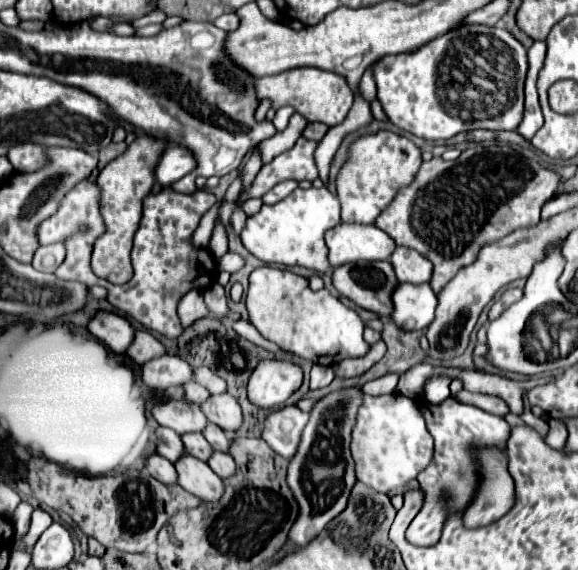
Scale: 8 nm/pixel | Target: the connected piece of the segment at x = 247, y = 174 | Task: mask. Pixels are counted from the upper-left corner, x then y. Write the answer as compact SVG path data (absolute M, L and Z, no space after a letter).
M252 155L250 157L250 161L244 165L244 169L242 169L242 179L244 179L244 187L250 187L250 183L254 181L254 177L256 177L256 173L260 171L260 167L262 167L262 159L258 157L258 155Z

